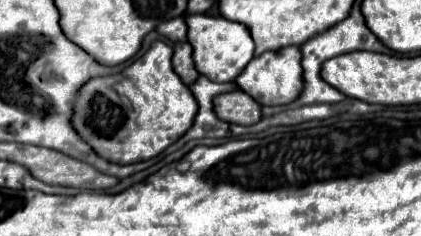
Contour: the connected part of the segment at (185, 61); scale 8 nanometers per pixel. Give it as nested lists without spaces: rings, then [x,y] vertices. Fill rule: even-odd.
[[[175,43],[175,53],[173,53],[173,69],[175,73],[181,77],[181,81],[185,85],[191,85],[199,73],[193,65],[193,57],[191,57],[191,45],[189,43]]]

